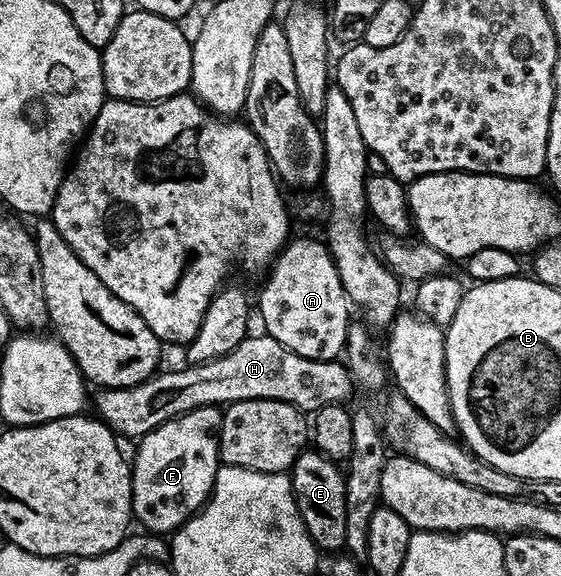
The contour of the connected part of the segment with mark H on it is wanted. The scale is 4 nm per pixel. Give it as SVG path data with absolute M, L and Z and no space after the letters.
M263 332L257 334L257 338L255 336L244 338L242 344L238 344L229 354L218 360L184 364L181 370L168 370L165 374L157 372L145 382L138 383L137 386L113 390L97 389L95 391L97 393L95 417L106 423L112 429L113 434L121 439L139 440L154 428L166 424L166 420L174 420L194 408L203 406L223 407L225 404L242 400L278 400L297 406L301 412L315 412L324 406L334 406L349 401L347 398L351 396L352 390L354 391L354 383L343 361L310 360L306 356L298 356L298 352L290 352L290 348L278 344L278 340L274 340L269 334Z

